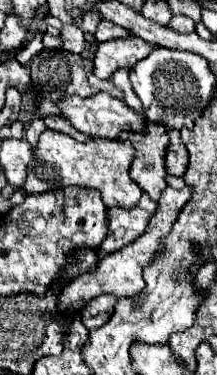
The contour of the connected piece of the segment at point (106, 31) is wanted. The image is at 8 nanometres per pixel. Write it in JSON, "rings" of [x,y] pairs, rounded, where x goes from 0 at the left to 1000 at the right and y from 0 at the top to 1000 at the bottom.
{"rings":[[[470,53],[452,64],[452,85],[442,85],[442,107],[452,112],[488,112],[488,107],[525,107],[525,101],[581,101],[581,80],[562,69],[535,69],[525,59]]]}

